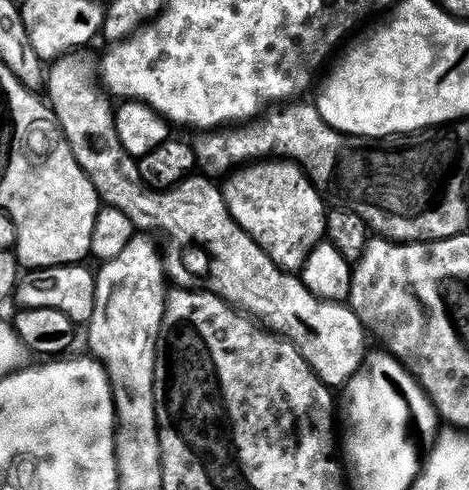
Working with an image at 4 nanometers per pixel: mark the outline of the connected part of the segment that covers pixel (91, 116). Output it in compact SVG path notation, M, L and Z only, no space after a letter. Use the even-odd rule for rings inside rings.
M69 55L50 66L49 76L45 81L45 93L77 163L81 163L85 175L89 175L93 187L98 191L100 202L106 208L121 211L121 215L133 222L136 230L147 235L164 233L167 236L167 246L162 246L161 249L163 267L168 278L178 288L212 293L252 318L261 319L270 332L282 337L284 341L290 341L293 347L297 347L297 351L301 351L309 367L313 367L313 371L327 386L350 386L356 380L363 360L365 365L369 357L369 334L355 312L338 301L317 299L317 295L309 292L296 274L284 273L279 269L277 263L273 263L273 259L269 259L269 255L265 255L265 251L261 251L261 247L257 247L252 237L235 222L223 197L222 188L212 178L206 175L192 175L175 189L150 189L141 179L138 160L129 156L125 147L121 147L121 139L117 139L115 109L107 103L108 98L101 92L96 78L94 81L90 67L77 58L78 56ZM194 245L195 269L190 269L187 266L187 252Z

